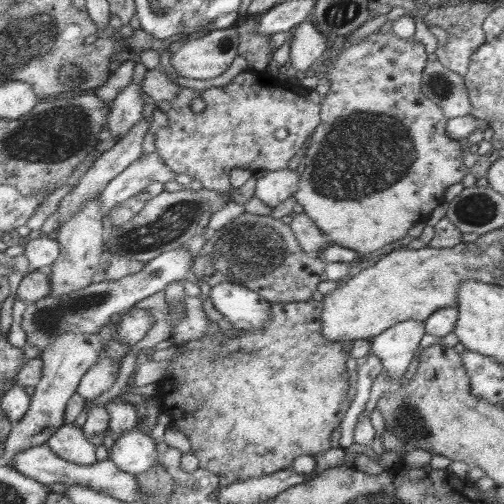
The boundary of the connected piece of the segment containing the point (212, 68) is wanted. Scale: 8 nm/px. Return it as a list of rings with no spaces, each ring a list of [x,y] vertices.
[[[236,26],[225,29],[211,30],[201,38],[181,43],[178,50],[172,54],[170,64],[180,76],[206,80],[216,78],[224,73],[237,55],[240,33]]]

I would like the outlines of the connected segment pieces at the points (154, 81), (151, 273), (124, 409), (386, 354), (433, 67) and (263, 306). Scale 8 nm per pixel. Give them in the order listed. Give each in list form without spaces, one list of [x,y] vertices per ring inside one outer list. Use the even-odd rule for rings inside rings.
[[[158,66],[147,69],[142,80],[143,90],[154,100],[154,104],[165,112],[169,118],[166,126],[155,126],[155,147],[164,165],[176,174],[186,174],[202,183],[204,189],[216,192],[224,199],[229,198],[231,183],[229,174],[233,169],[242,168],[250,171],[276,171],[288,167],[288,162],[300,151],[302,145],[320,124],[322,98],[315,90],[307,90],[291,80],[280,80],[263,71],[248,69],[232,79],[230,84],[204,90],[182,88]],[[201,96],[206,102],[202,112],[193,112],[190,108],[192,100]],[[278,128],[286,128],[288,136],[278,140],[275,136]]]
[[[172,248],[169,252],[164,252],[146,262],[146,265],[134,274],[122,276],[120,279],[92,282],[68,294],[48,295],[36,302],[28,303],[22,314],[21,328],[26,334],[28,344],[38,352],[38,357],[40,357],[42,352],[50,346],[50,342],[54,342],[52,336],[56,334],[72,332],[72,334],[98,335],[104,326],[113,325],[119,317],[127,314],[138,302],[165,289],[172,281],[198,282],[198,277],[191,271],[192,265],[192,256],[188,250]]]
[[[122,394],[111,398],[104,406],[110,415],[108,442],[120,438],[122,434],[130,432],[132,428],[141,427],[140,414],[136,411],[136,407],[122,401],[121,396]]]
[[[410,320],[398,322],[370,339],[369,354],[376,355],[381,360],[391,389],[404,385],[400,378],[406,374],[424,334],[424,322]]]
[[[438,59],[428,61],[422,73],[422,94],[437,104],[446,116],[466,116],[473,109],[464,77],[447,69]]]
[[[215,284],[211,286],[209,297],[214,307],[238,330],[256,329],[271,319],[269,302],[241,284]]]

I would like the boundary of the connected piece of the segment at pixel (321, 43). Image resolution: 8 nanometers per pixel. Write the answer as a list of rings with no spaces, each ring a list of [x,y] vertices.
[[[312,19],[302,21],[289,32],[291,65],[305,72],[330,48],[329,39],[315,29]]]

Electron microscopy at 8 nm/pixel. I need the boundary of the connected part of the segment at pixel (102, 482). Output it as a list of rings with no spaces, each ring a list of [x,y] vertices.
[[[44,444],[19,453],[12,466],[18,472],[47,486],[55,482],[62,482],[66,486],[84,486],[127,503],[140,501],[140,497],[142,497],[138,492],[138,482],[136,482],[135,475],[120,470],[110,458],[96,461],[91,465],[79,465],[57,456],[48,445]]]

